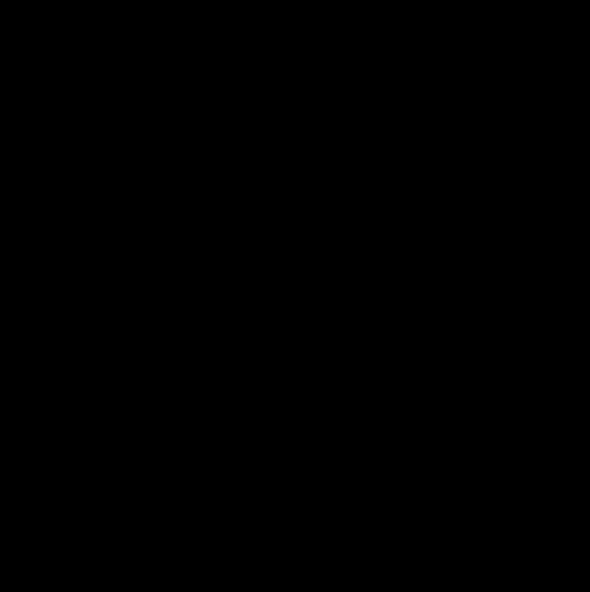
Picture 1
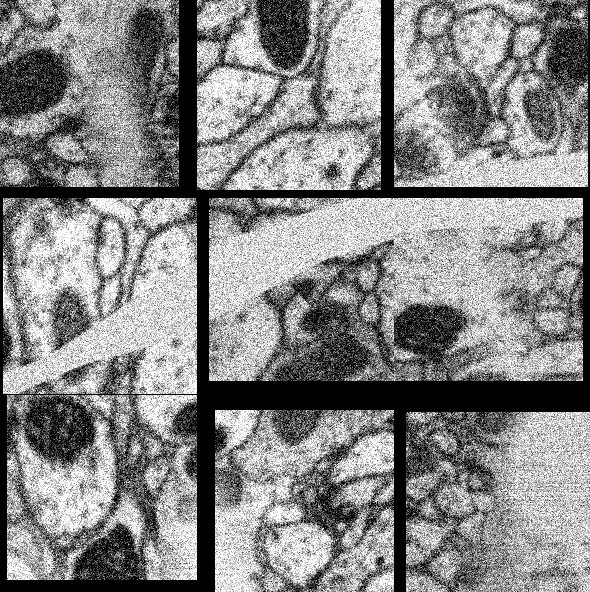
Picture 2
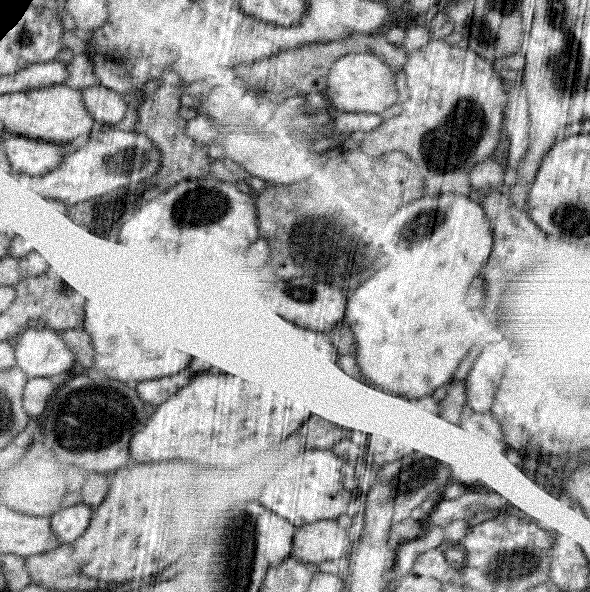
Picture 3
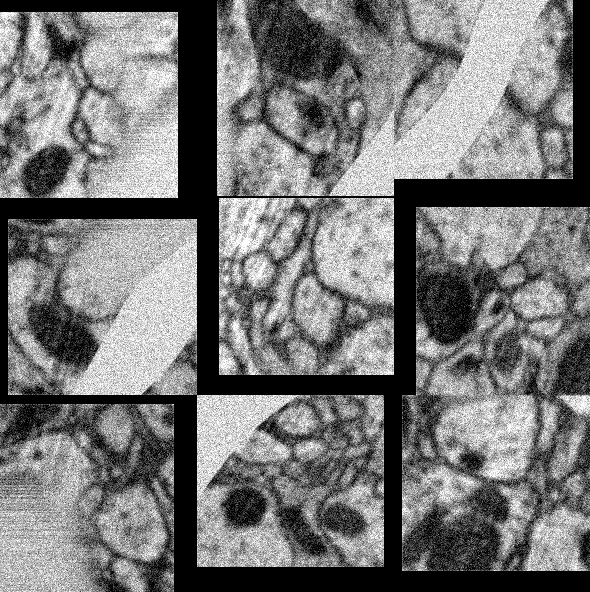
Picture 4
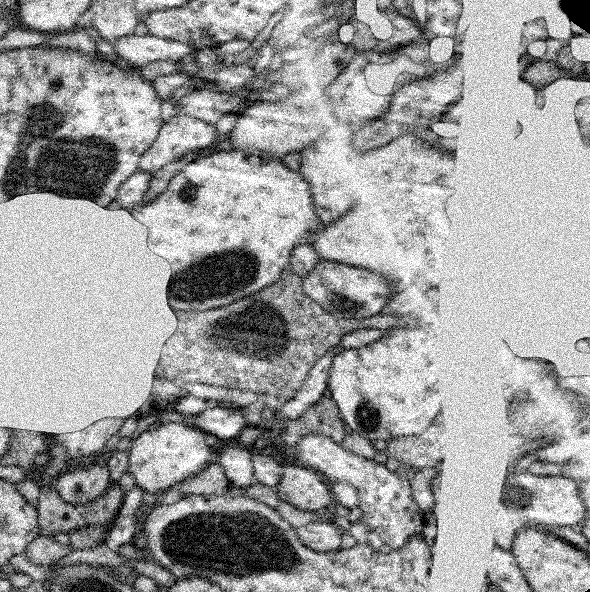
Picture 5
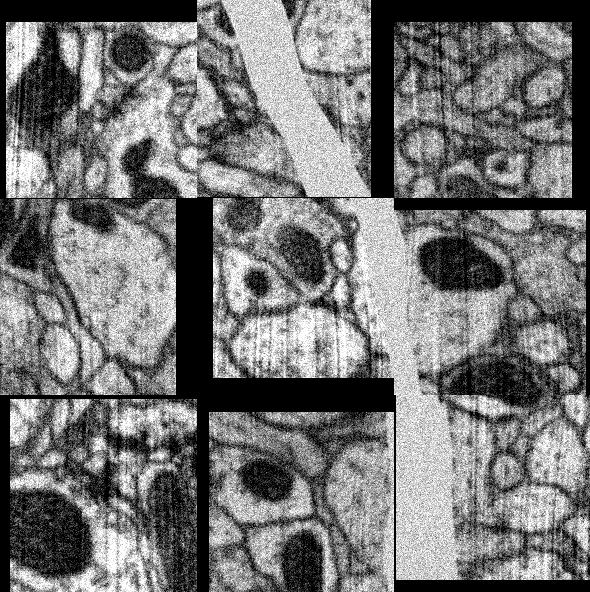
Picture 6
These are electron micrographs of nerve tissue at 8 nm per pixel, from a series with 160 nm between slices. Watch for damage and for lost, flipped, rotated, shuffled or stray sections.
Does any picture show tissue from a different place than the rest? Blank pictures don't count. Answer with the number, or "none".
none

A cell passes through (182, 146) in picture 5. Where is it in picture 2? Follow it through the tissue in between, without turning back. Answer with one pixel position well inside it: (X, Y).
(110, 250)

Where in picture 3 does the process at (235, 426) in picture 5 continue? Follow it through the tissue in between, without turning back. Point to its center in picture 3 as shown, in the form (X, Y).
(451, 122)

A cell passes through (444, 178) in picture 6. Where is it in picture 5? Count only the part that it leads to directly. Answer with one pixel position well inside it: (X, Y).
(517, 500)

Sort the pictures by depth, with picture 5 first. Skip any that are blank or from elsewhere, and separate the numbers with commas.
5, 4, 3, 2, 6

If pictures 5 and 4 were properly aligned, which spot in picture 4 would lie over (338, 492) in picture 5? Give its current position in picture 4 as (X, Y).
(306, 441)

